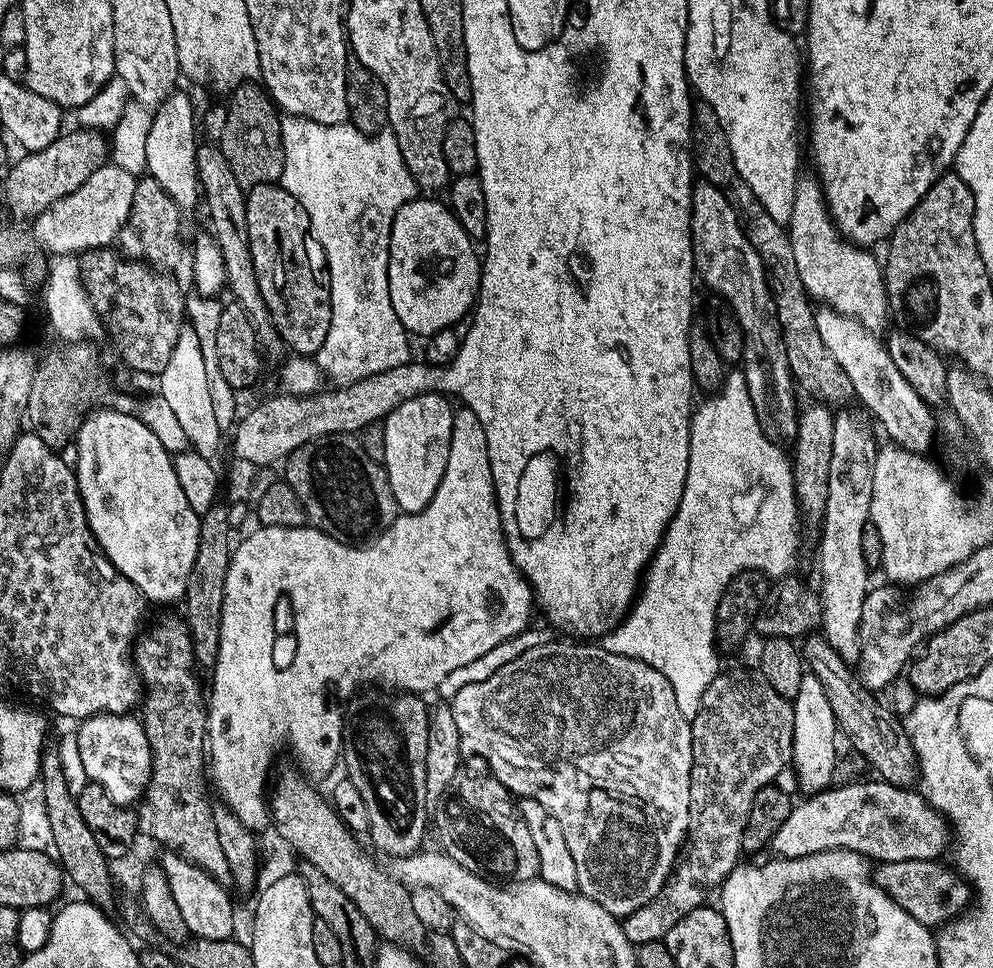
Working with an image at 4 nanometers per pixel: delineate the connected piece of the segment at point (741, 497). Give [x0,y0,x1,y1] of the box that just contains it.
[602,370,802,694]

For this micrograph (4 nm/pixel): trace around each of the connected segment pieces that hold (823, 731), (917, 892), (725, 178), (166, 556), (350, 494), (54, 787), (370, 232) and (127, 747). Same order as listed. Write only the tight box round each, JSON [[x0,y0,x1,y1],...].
[[791,671,838,794],[874,860,974,929],[692,102,855,406],[74,406,200,605],[282,434,398,546],[38,750,118,910],[279,115,418,386],[75,712,152,806]]

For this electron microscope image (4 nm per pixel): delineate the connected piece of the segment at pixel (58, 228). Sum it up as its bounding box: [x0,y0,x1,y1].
[31,162,136,257]

